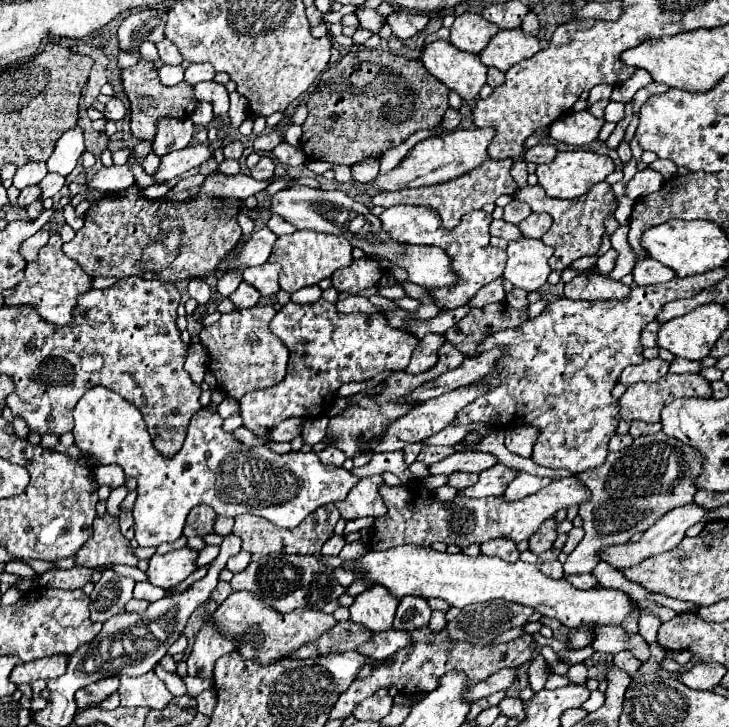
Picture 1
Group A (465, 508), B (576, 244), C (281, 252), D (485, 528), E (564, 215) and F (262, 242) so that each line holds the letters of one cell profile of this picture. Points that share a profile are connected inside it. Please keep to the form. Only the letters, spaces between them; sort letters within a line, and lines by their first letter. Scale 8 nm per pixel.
A D
B E
C
F

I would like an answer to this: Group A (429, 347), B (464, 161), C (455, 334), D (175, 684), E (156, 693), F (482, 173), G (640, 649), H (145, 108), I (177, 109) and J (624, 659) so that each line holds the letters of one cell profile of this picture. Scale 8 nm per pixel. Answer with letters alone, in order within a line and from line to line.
A
B
C
D
E
F
G
H I
J

